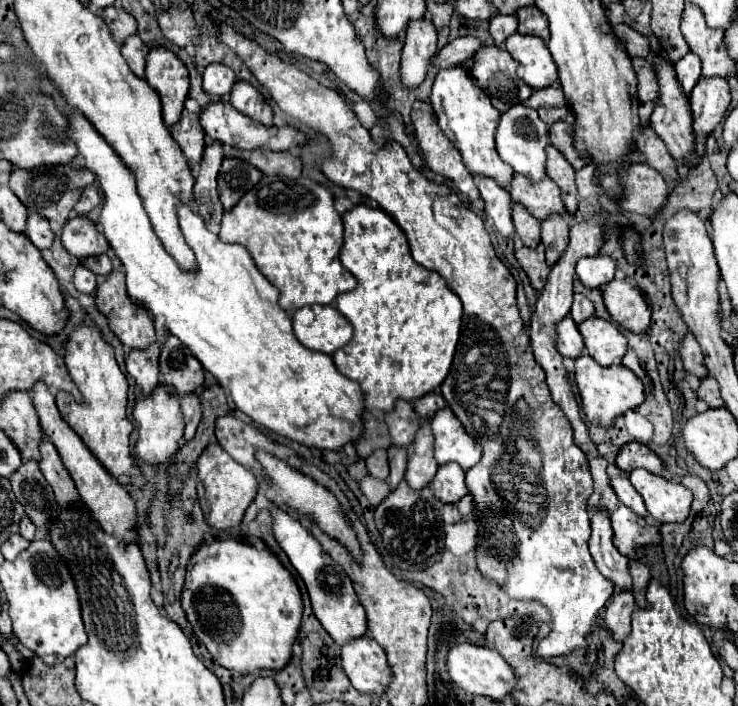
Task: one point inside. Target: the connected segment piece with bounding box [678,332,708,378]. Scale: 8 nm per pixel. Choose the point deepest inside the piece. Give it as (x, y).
(692, 358)

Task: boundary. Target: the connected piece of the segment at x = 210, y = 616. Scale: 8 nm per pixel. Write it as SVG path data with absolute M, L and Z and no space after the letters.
M224 538L202 544L186 570L182 608L186 618L192 622L194 634L204 642L214 662L220 666L238 674L248 674L260 668L280 670L290 662L292 644L298 636L302 620L302 598L292 574L268 550L258 550L256 546L238 538Z

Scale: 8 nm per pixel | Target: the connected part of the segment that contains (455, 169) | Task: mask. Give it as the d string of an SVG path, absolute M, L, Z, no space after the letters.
M416 102L416 104L412 106L412 124L414 124L416 140L418 140L418 146L420 146L420 152L422 152L422 156L424 156L426 166L428 166L430 170L434 170L436 174L448 178L448 180L460 190L460 194L464 194L464 196L470 198L470 200L476 200L480 194L478 194L474 176L472 176L470 170L466 168L466 164L464 164L460 152L458 152L458 150L446 140L446 136L440 132L430 102Z

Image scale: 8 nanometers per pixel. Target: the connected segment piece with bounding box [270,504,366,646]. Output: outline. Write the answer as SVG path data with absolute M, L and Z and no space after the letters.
M272 504L270 516L272 516L274 536L280 544L280 548L290 558L296 572L300 574L300 578L304 580L308 594L310 594L312 610L314 610L316 618L320 620L320 624L324 626L324 630L340 646L346 644L350 638L366 634L366 612L360 606L360 600L356 596L356 590L354 590L348 574L330 558L330 554L326 554L326 550L322 550L320 542L300 524L300 520L288 514L286 508L278 508Z

